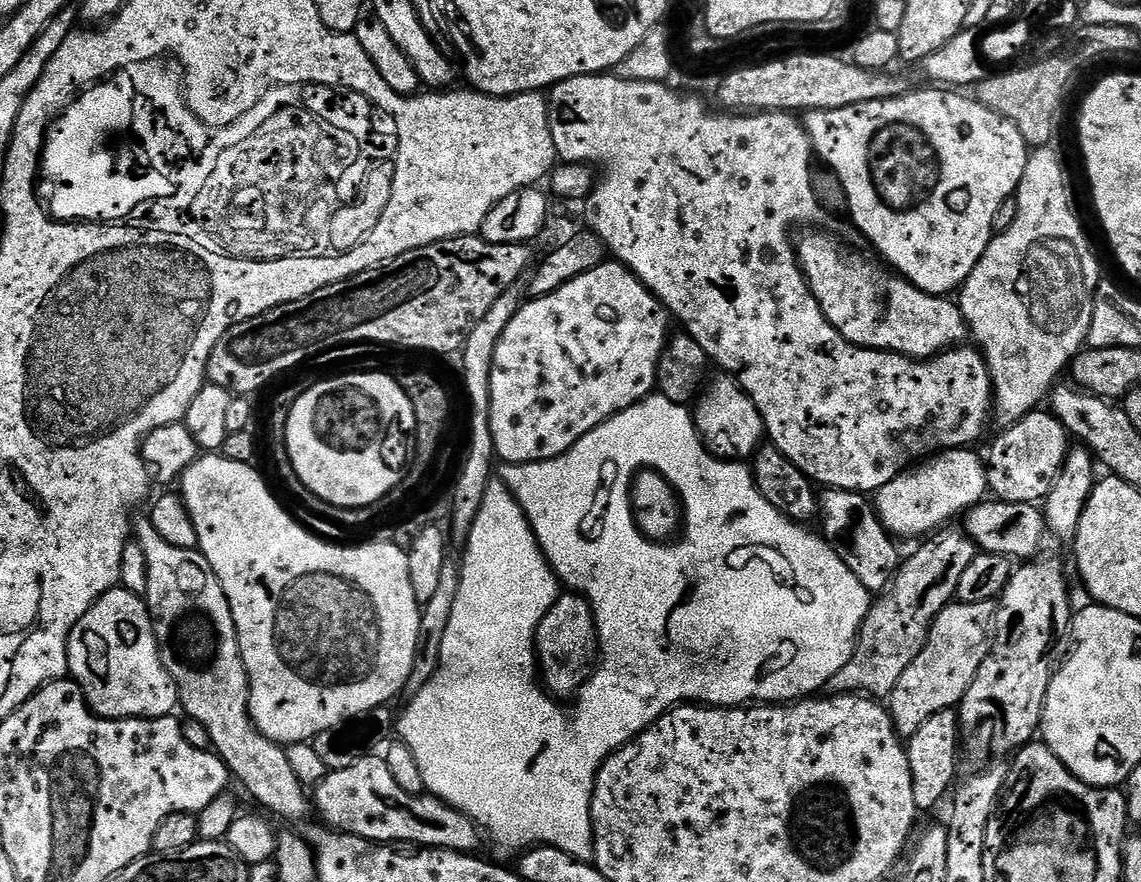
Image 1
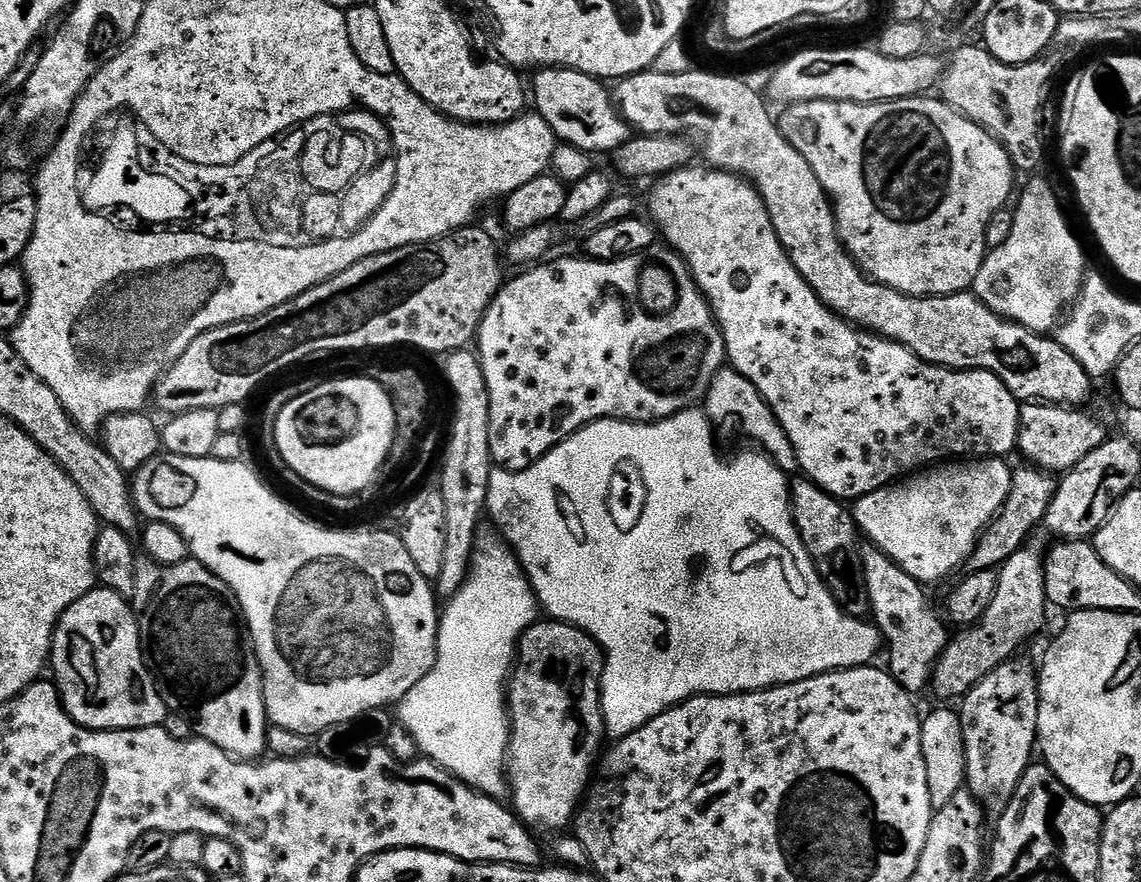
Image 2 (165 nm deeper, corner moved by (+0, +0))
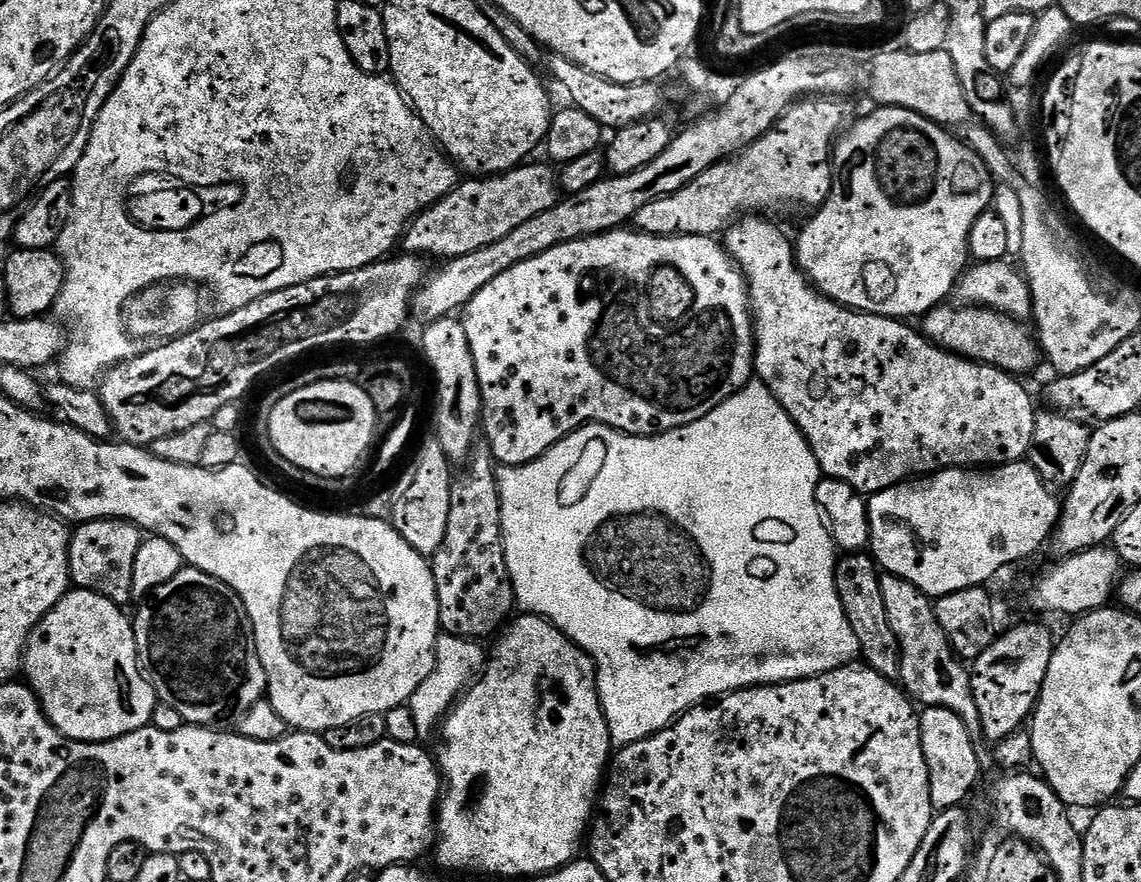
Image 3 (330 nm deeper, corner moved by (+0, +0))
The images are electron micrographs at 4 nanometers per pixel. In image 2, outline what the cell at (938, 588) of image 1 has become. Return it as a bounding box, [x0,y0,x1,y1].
[966,462,1057,572]

